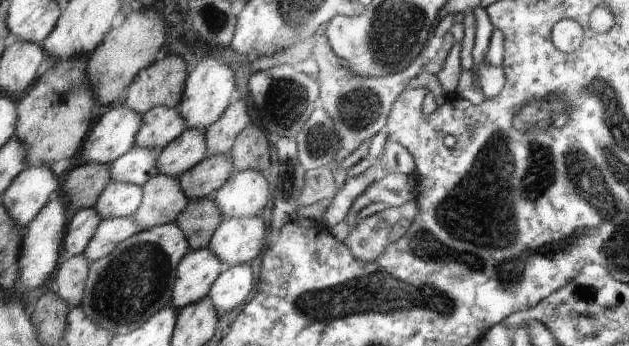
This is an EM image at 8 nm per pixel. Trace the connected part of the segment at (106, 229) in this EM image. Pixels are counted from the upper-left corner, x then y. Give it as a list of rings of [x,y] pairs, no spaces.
[[[136,216],[105,219],[85,254],[91,263],[98,261],[109,256],[121,243],[141,230]]]

